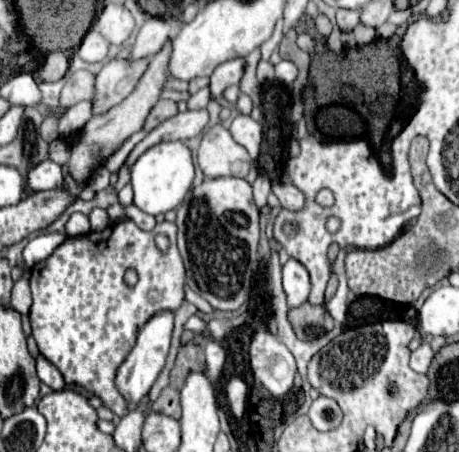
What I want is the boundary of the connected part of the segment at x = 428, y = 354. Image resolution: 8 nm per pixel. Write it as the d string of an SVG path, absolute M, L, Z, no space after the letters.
M423 341L423 343L419 345L419 349L415 349L415 351L411 353L411 361L409 361L409 365L411 365L411 369L417 371L417 373L427 373L429 363L431 363L433 357L435 357L433 349L429 347L427 341Z

